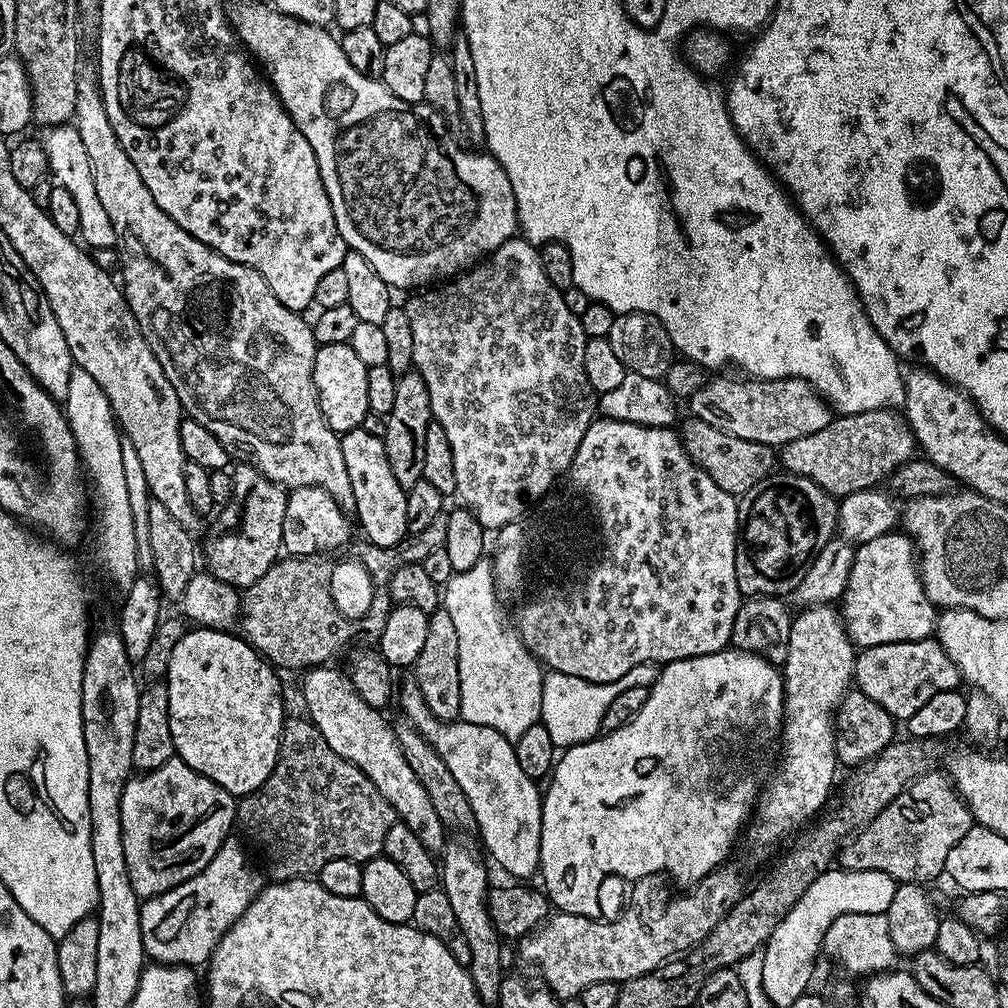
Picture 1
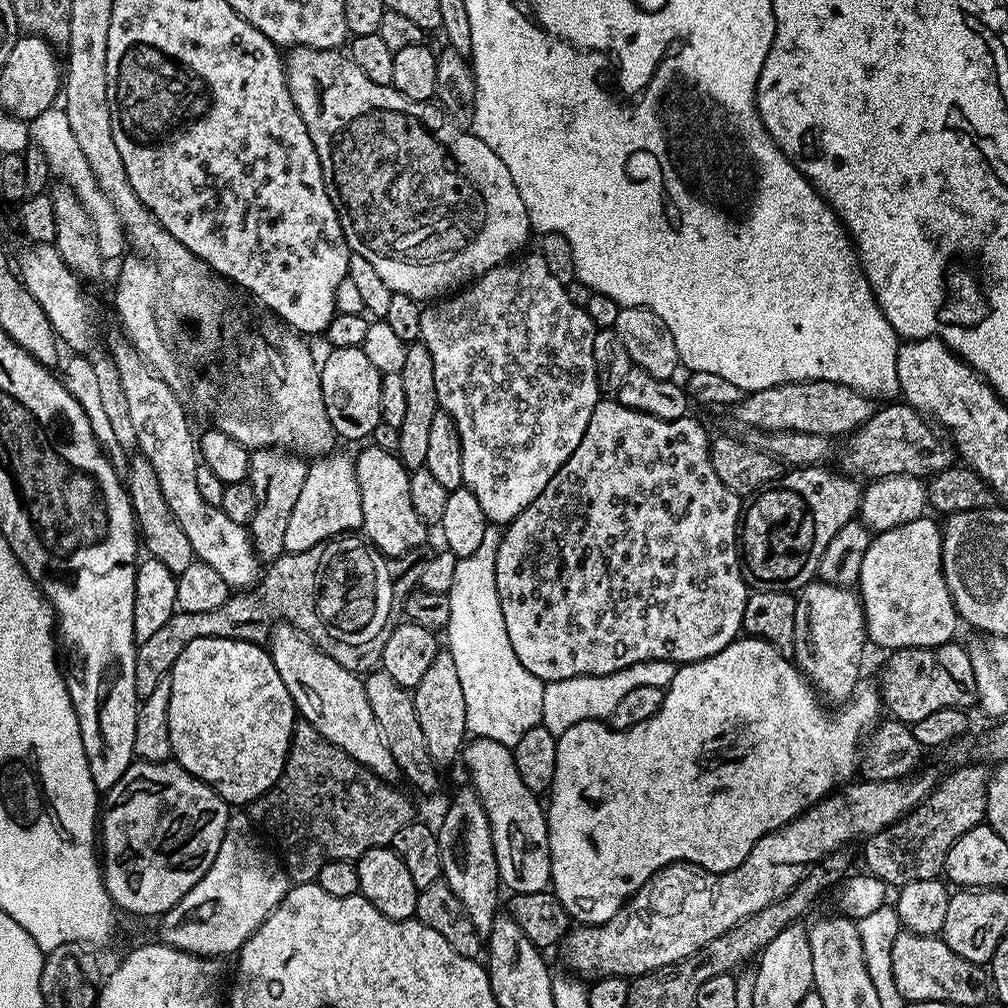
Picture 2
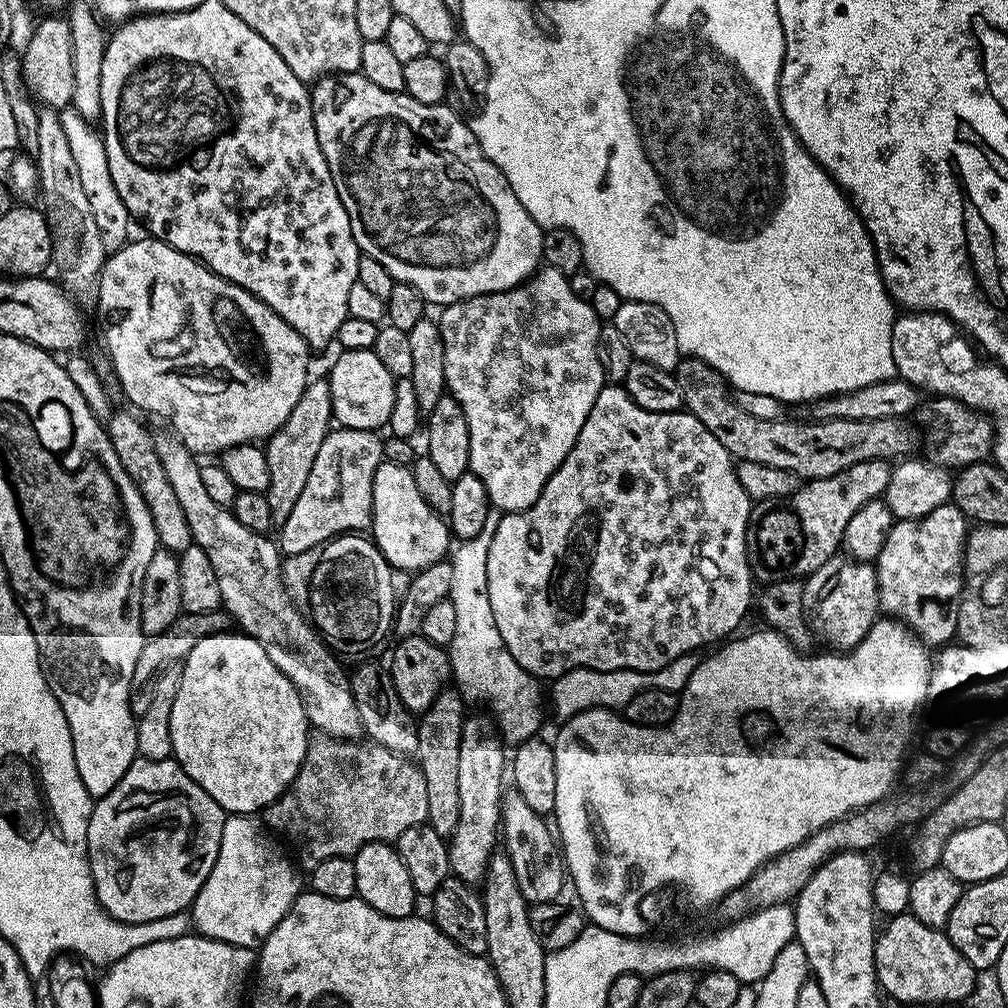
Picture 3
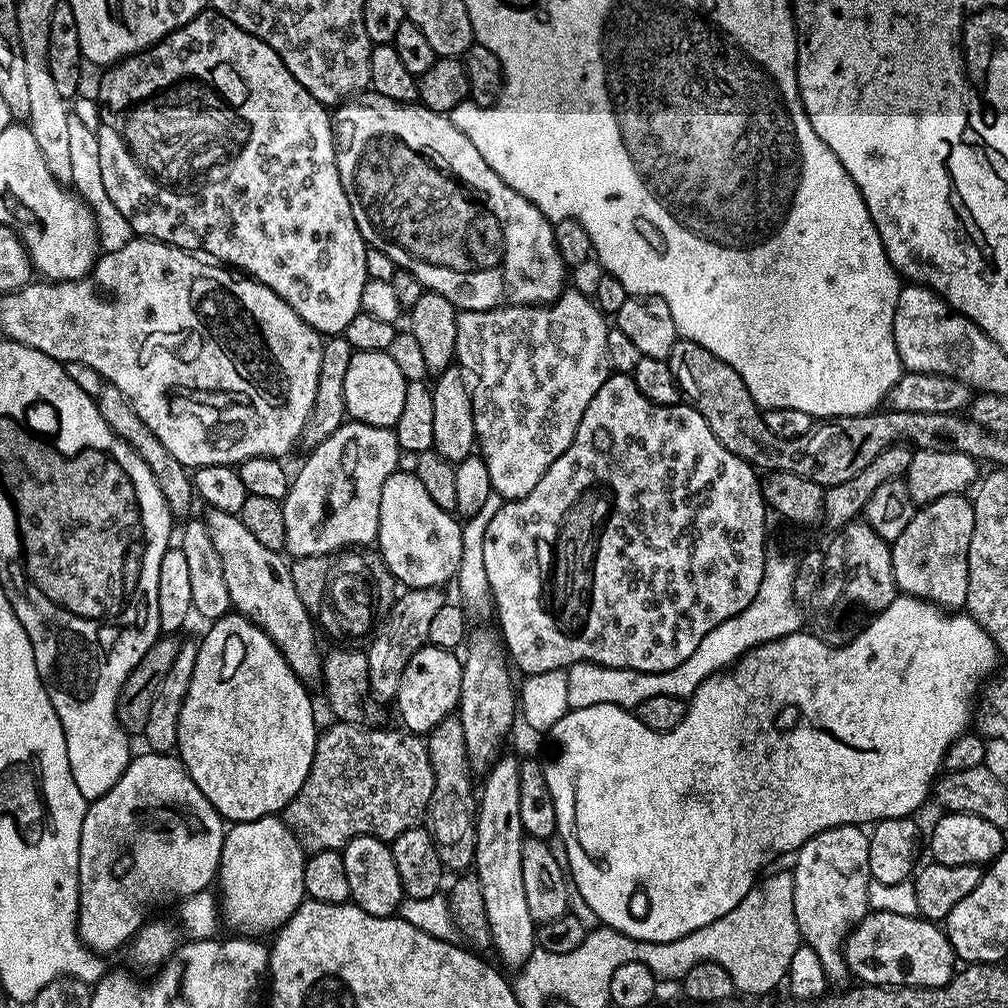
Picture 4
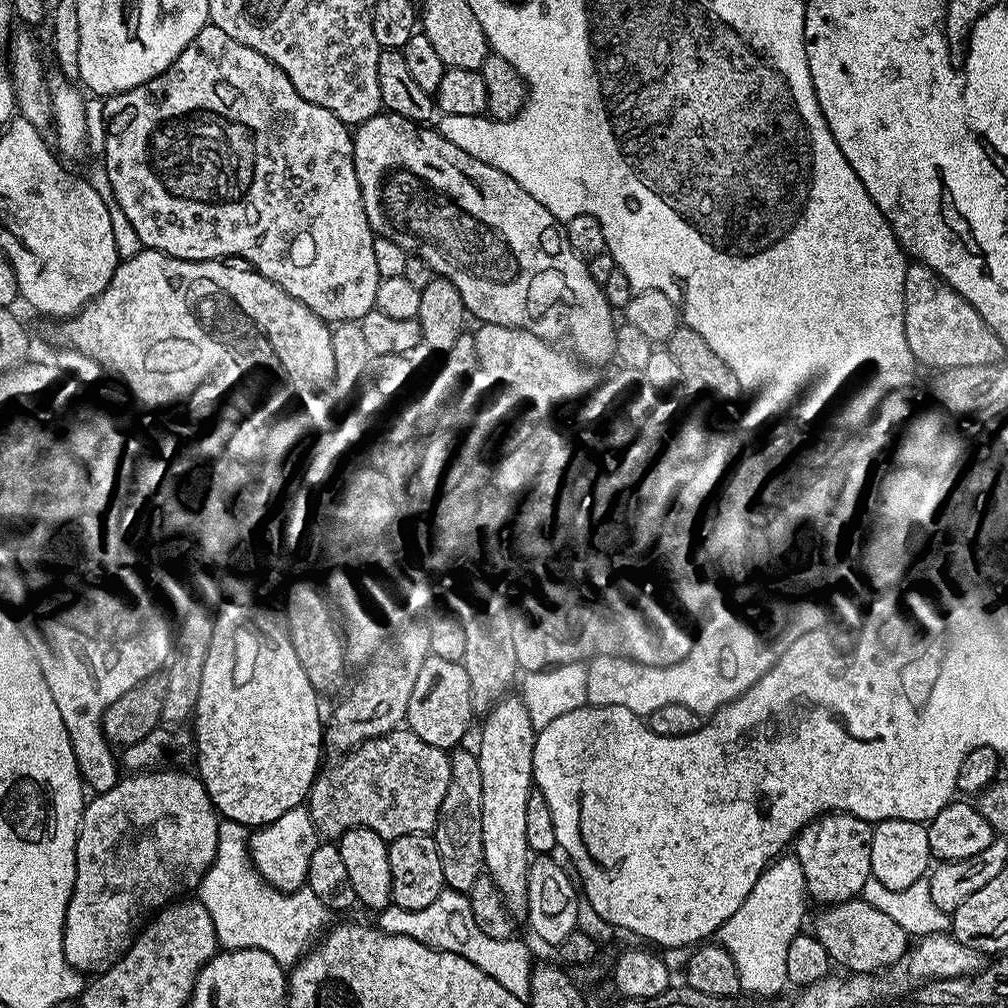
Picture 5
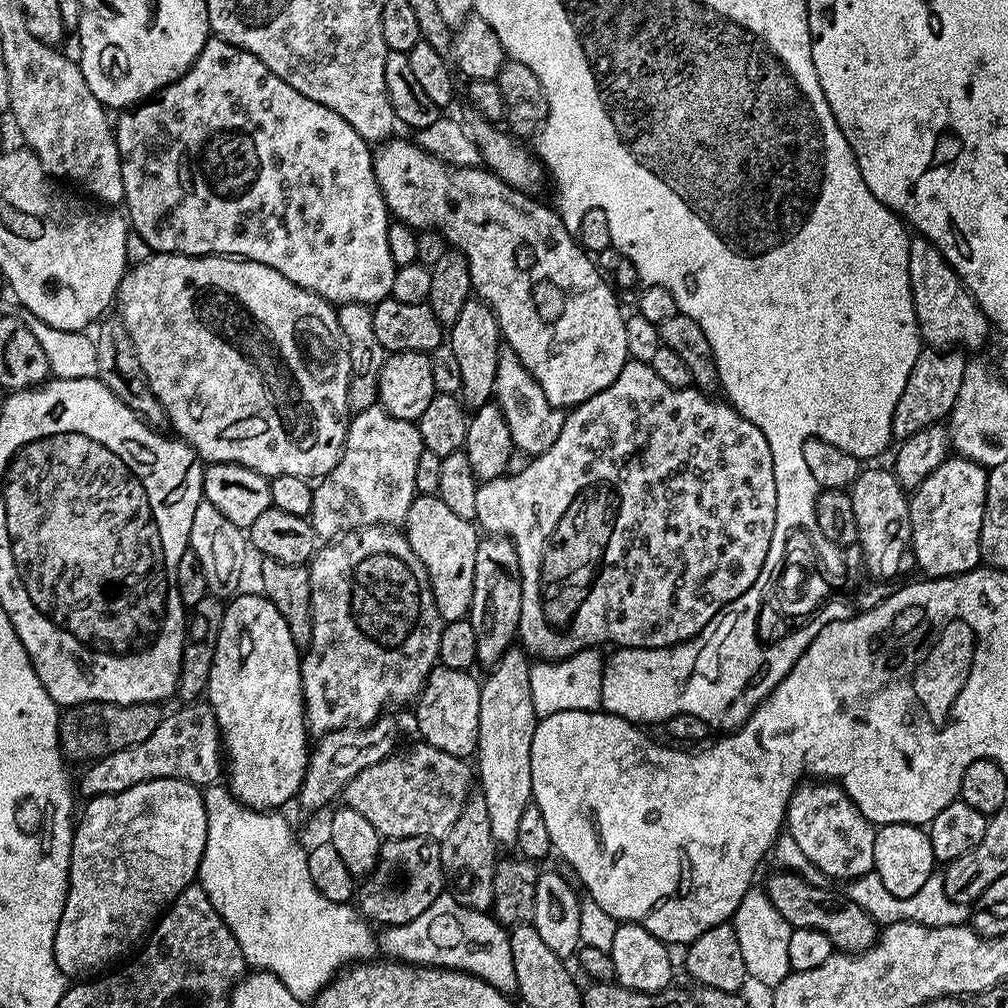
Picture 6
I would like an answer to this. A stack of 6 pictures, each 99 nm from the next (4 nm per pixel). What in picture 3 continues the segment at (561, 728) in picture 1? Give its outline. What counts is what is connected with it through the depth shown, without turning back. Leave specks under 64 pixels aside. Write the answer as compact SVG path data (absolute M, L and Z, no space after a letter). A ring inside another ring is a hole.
M688 653L680 655L674 662L654 672L628 670L604 672L594 671L592 668L576 668L553 681L552 706L555 714L559 717L558 720L563 722L588 708L621 709L628 704L630 699L634 698L634 694L638 694L642 689L658 688L679 693L683 691L699 661L699 657L695 653Z

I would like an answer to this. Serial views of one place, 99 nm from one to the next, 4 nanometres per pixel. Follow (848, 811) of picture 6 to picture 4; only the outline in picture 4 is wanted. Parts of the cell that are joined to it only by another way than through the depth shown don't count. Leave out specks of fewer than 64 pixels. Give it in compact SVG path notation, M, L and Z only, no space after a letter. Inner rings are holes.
M843 824L822 830L794 853L796 865L790 868L794 890L794 918L801 941L814 949L818 958L822 958L824 976L828 978L845 975L842 933L870 911L868 883L873 878L868 844L869 833L863 827Z

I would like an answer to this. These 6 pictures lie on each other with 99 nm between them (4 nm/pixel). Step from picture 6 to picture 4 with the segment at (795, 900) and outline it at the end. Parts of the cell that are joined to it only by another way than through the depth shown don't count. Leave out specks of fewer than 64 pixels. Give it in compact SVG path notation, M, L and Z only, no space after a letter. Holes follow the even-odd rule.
M869 911L867 916L859 917L847 933L842 951L847 971L853 972L857 981L866 984L941 988L958 971L956 951L950 946L943 927L919 915Z

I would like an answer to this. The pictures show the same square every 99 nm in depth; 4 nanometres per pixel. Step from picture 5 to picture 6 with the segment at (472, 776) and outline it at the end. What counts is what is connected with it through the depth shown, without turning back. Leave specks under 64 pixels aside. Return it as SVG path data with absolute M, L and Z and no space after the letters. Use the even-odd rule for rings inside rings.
M469 795L458 820L444 839L439 841L439 845L447 895L453 896L462 906L488 912L494 896L494 874L498 871L498 845L490 830L490 814L486 814L483 795Z

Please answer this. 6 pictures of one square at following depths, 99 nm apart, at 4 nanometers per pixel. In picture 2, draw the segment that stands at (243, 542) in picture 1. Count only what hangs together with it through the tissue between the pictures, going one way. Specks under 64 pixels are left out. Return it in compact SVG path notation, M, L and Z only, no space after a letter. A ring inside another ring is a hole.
M280 446L251 449L248 458L248 480L256 495L256 516L250 525L252 547L261 561L271 562L283 556L286 546L286 529L290 514L302 494L302 482L308 477L309 461L305 457Z

